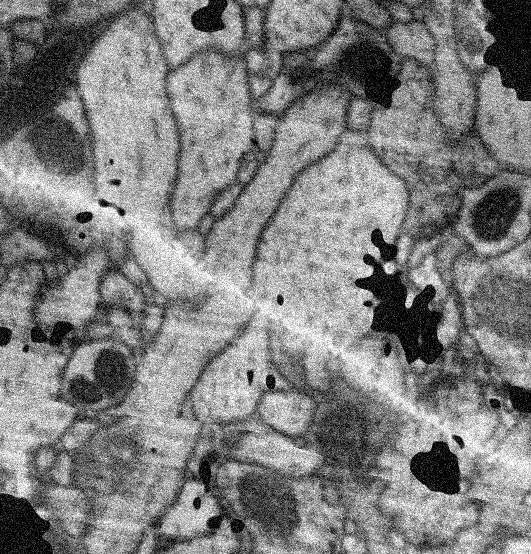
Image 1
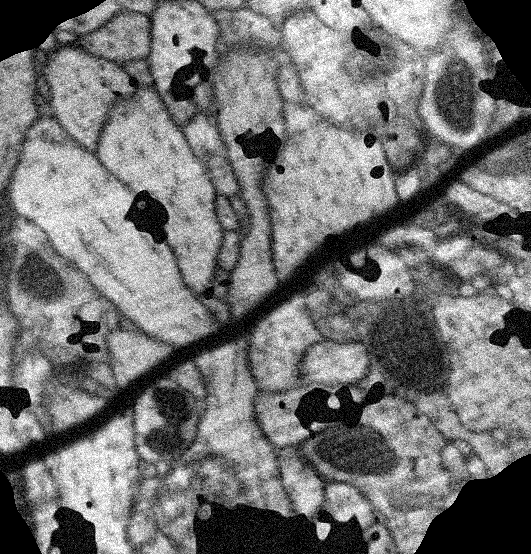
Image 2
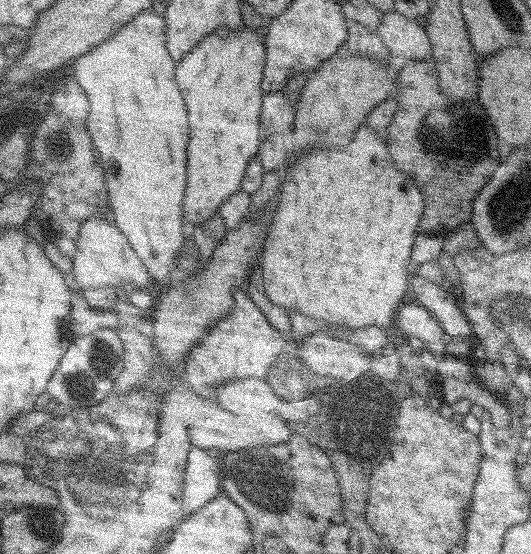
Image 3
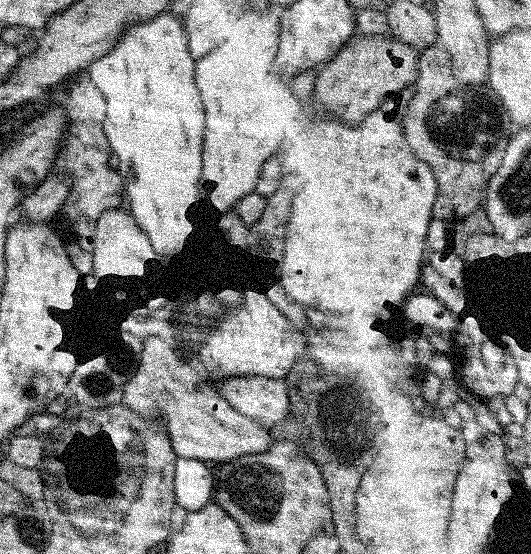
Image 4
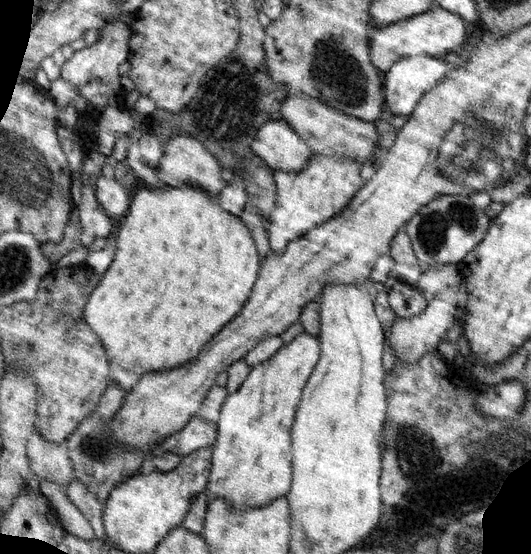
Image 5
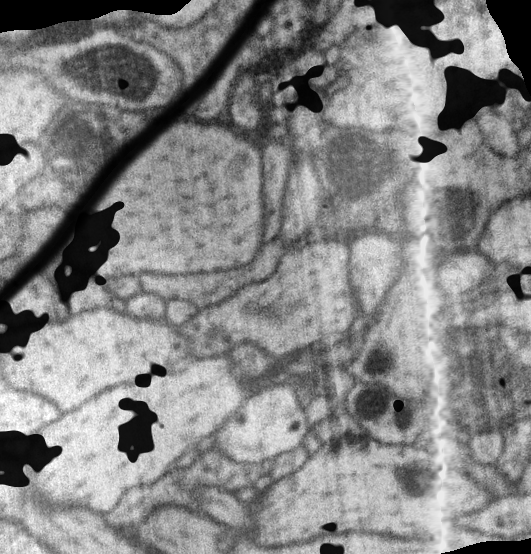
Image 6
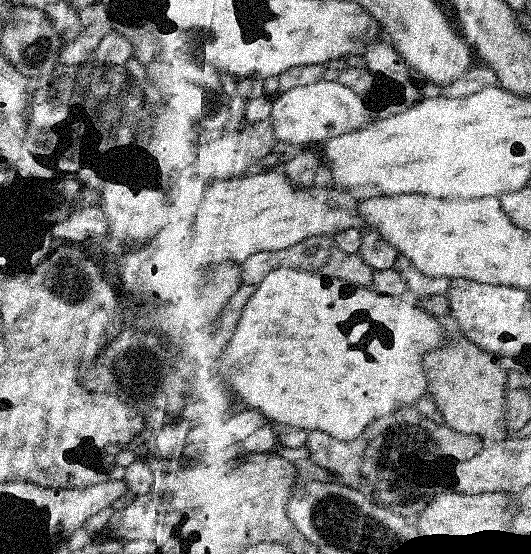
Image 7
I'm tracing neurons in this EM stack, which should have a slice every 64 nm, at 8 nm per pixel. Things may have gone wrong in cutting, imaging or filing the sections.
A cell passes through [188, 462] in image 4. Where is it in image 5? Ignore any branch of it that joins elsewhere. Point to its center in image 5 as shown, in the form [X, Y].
[405, 81]

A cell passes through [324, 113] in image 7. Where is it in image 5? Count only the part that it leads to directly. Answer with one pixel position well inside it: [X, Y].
[410, 338]

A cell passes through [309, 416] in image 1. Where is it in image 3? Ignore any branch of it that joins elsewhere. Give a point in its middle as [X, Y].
[253, 399]

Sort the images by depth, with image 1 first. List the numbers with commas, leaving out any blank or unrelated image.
1, 5, 2, 3, 4, 6, 7

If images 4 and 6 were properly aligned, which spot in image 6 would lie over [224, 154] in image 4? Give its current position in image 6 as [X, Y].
[139, 353]

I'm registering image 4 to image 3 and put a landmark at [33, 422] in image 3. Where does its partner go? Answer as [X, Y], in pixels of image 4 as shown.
[50, 425]

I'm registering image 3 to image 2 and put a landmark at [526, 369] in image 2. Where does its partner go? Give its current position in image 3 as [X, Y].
[449, 503]

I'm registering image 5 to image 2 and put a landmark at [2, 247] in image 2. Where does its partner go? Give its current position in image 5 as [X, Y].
[417, 503]

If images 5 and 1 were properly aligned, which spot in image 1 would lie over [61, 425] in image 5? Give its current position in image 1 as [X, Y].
[405, 74]

